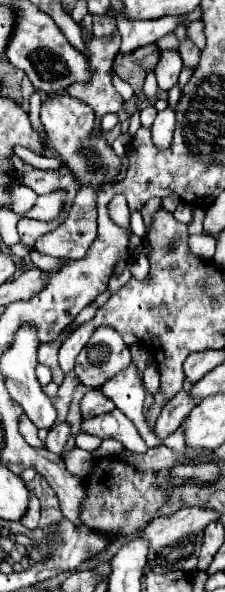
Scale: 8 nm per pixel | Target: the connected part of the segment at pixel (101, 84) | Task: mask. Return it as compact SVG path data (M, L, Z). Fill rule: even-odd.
M115 32L113 36L107 36L107 38L93 38L89 42L85 42L85 56L89 60L89 74L91 78L87 82L79 82L79 84L71 84L67 88L67 94L71 96L77 96L81 98L83 102L87 102L93 110L95 110L95 126L93 126L93 132L99 134L101 132L101 118L109 112L119 112L123 108L123 98L121 94L115 90L113 86L113 72L111 72L111 66L113 66L113 58L115 54L119 52L119 34Z

